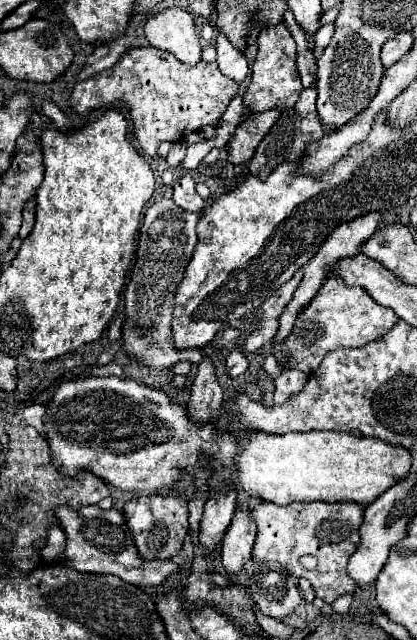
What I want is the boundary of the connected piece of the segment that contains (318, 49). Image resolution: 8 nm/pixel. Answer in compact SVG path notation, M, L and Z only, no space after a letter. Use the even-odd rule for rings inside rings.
M333 24L321 26L321 28L317 30L317 34L315 34L315 56L319 56L319 54L327 48L331 36L333 36Z

